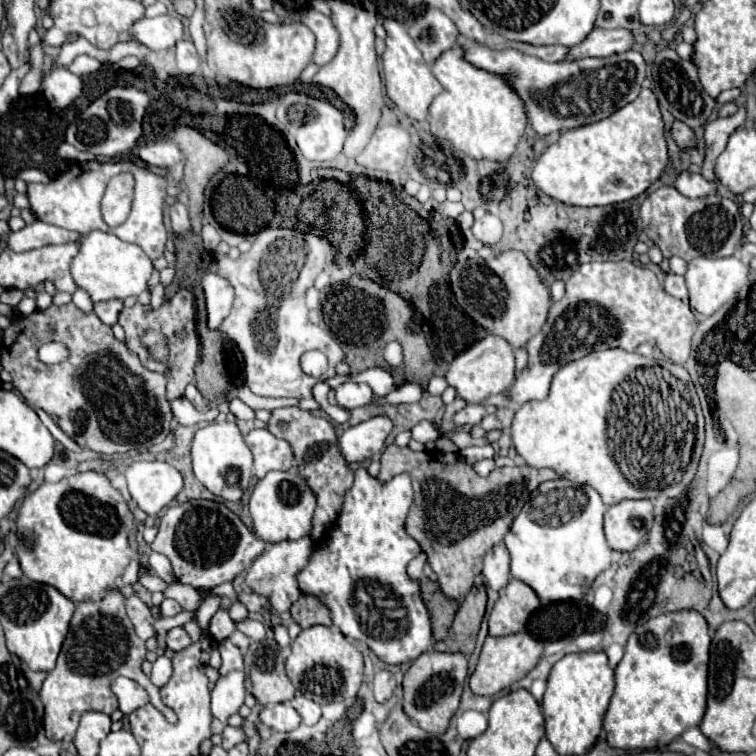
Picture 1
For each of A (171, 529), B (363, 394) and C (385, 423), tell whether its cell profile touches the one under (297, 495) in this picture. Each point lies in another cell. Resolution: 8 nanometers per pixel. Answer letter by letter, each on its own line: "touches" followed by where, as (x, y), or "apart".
A: touches (259, 536)
B: apart
C: apart

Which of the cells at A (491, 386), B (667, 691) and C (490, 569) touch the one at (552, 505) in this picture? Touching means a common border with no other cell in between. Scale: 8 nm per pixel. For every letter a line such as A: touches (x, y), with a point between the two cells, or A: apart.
A: apart
B: apart
C: touches (510, 558)

